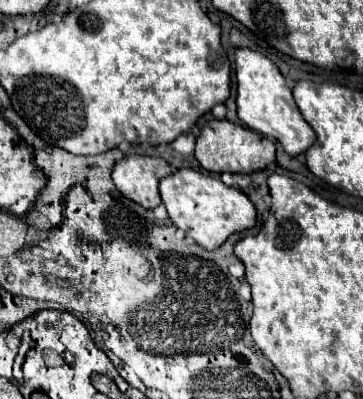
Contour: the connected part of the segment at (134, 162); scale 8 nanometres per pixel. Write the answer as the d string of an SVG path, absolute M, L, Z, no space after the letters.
M129 155L113 167L113 181L119 193L145 209L155 209L161 205L157 185L167 175L171 175L171 167L159 157Z

